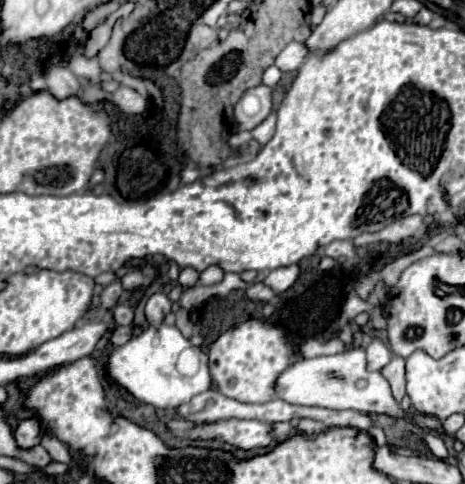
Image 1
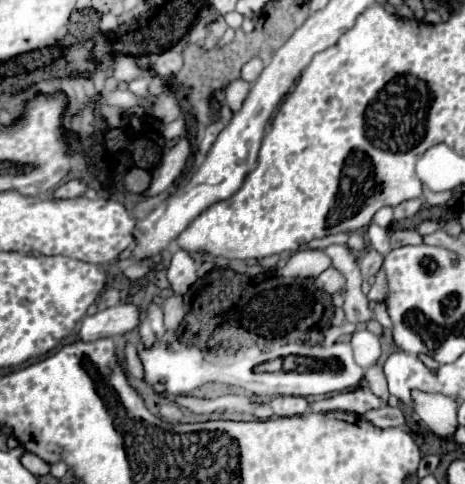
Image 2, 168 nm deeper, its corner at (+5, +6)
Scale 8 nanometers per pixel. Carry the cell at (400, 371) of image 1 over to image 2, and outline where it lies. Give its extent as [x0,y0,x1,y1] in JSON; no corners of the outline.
[365,364,389,402]

